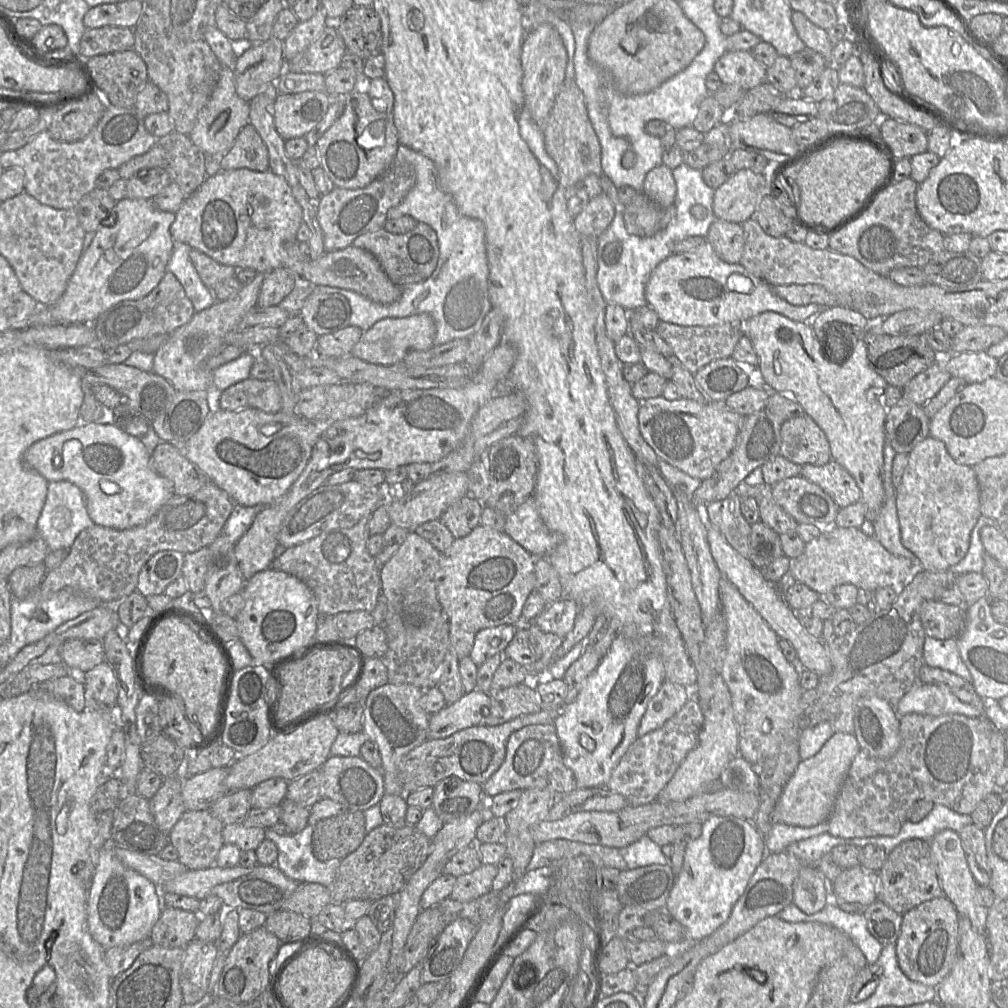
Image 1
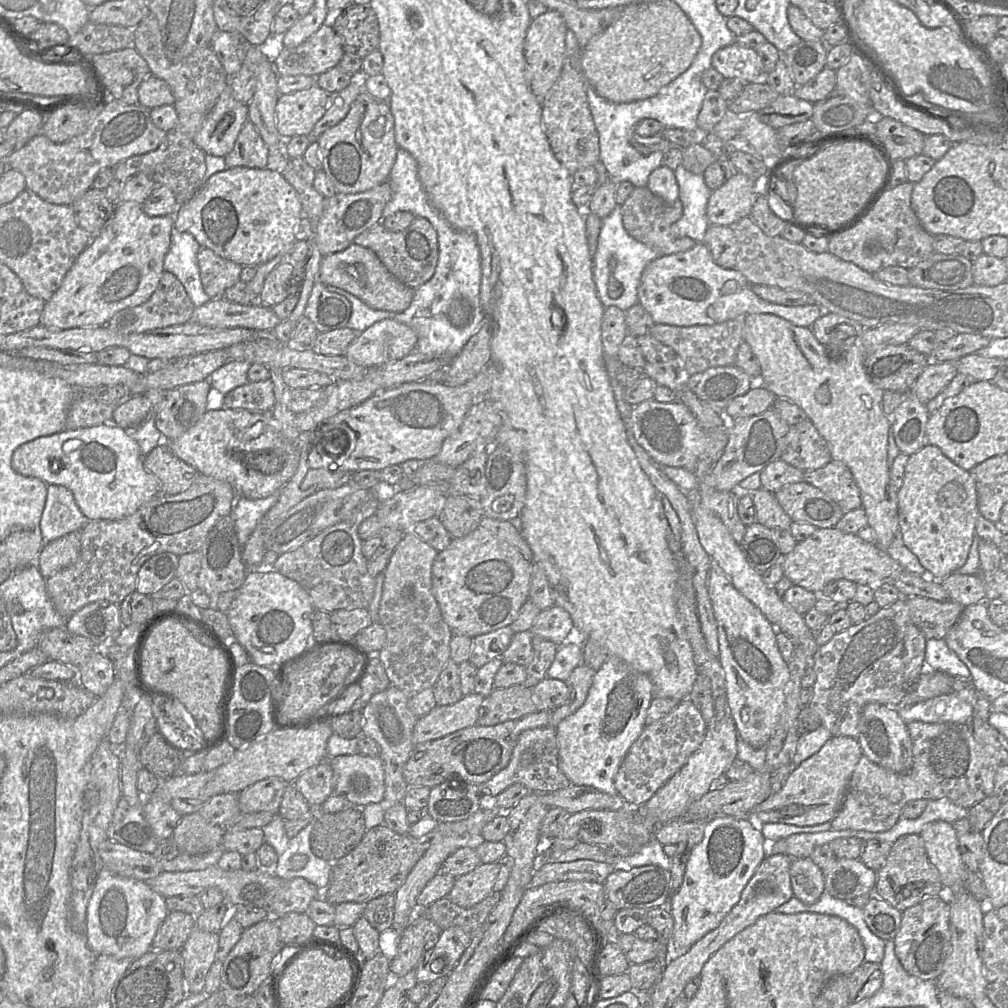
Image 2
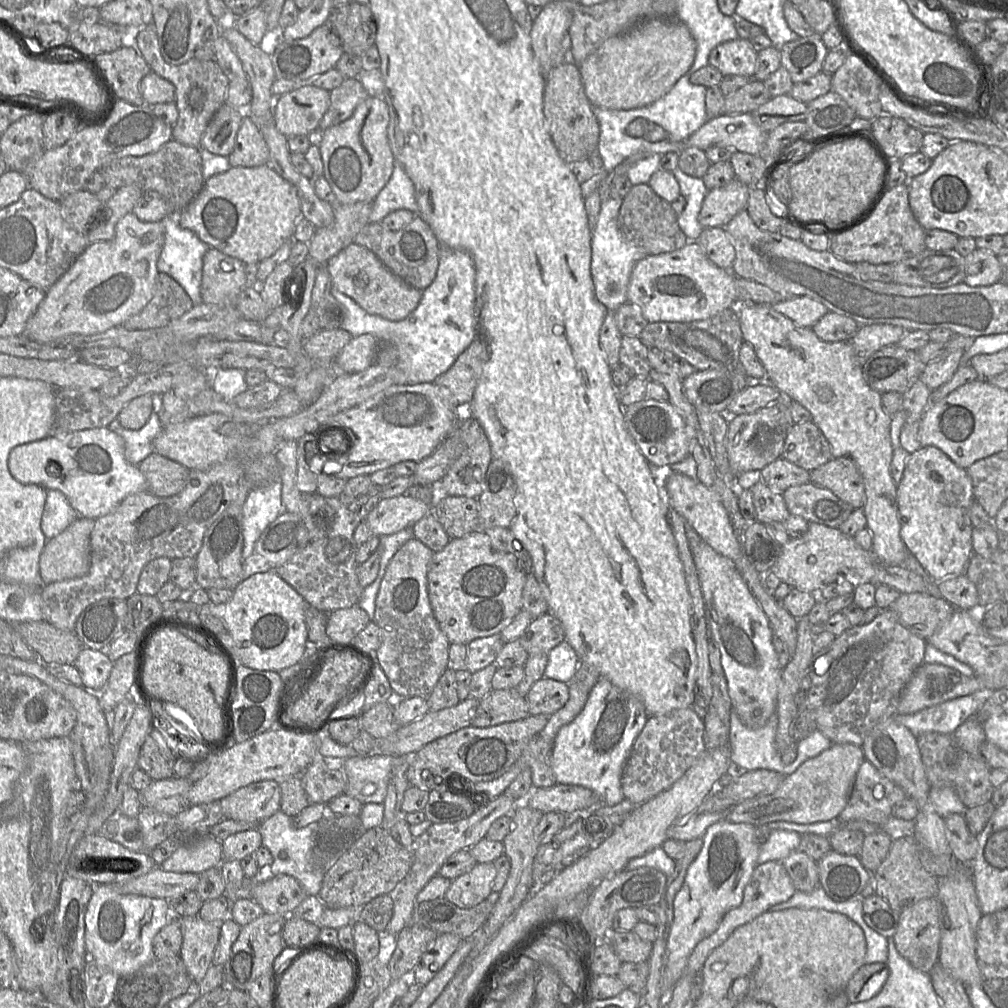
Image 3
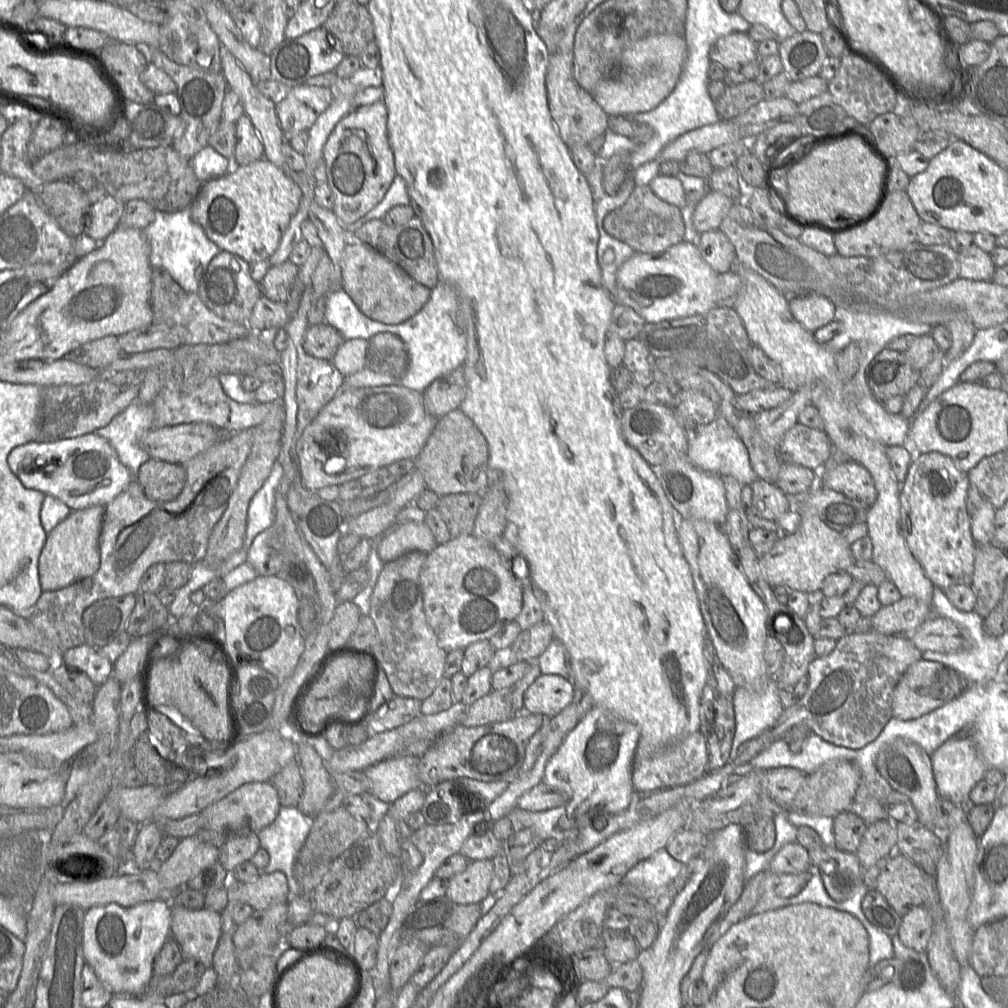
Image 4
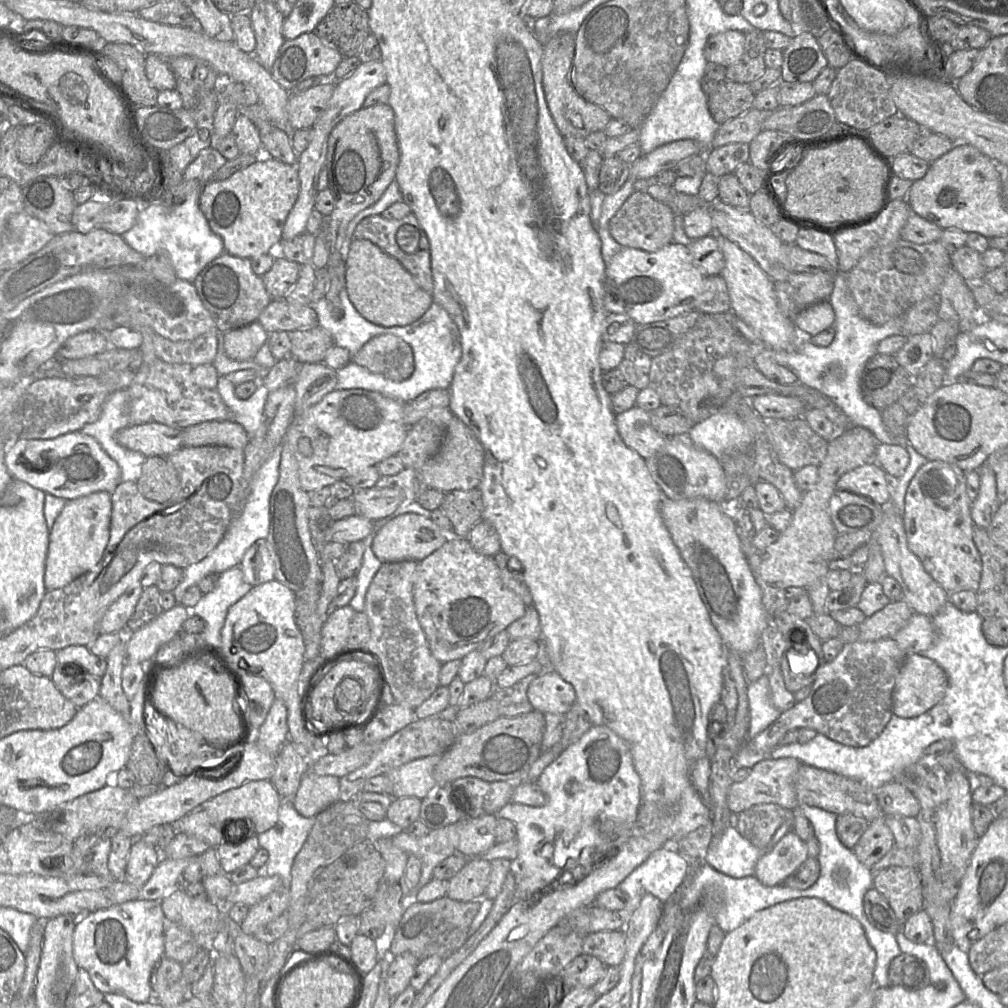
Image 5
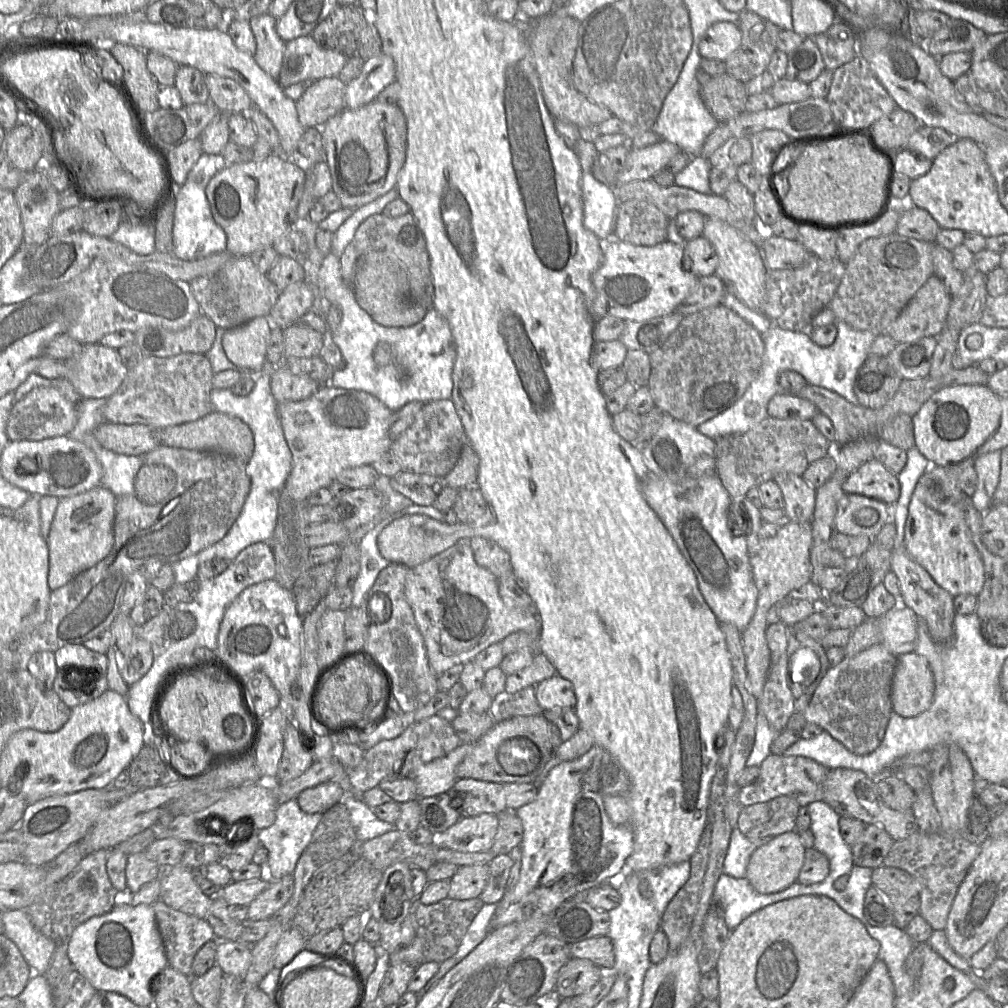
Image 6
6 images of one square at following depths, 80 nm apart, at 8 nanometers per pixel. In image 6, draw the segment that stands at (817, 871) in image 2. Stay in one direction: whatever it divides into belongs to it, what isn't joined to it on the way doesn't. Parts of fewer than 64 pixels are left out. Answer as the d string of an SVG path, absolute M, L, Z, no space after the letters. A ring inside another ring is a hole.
M796 831L783 833L752 853L746 868L746 879L758 893L772 894L782 891L797 882L805 853L806 849Z

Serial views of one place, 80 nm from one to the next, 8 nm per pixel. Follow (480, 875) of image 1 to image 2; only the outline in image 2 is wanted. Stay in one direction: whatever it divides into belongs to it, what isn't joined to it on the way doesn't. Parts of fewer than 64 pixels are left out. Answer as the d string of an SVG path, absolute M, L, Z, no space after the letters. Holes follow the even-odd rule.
M481 863L471 872L455 878L447 898L459 907L470 908L493 892L498 873L497 863Z

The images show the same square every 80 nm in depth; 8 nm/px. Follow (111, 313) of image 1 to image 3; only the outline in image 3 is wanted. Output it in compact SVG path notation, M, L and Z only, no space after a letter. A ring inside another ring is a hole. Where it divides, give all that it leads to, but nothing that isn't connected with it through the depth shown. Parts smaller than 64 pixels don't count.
M159 272L150 302L138 314L123 322L121 327L129 331L161 328L184 315L193 306L181 285L168 274Z

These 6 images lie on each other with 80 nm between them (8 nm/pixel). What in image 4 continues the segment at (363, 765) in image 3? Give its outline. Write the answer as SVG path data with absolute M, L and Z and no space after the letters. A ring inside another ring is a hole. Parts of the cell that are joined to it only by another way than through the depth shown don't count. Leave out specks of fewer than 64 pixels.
M391 757L364 770L370 780L369 794L392 804L411 790L423 788L418 779L418 757Z

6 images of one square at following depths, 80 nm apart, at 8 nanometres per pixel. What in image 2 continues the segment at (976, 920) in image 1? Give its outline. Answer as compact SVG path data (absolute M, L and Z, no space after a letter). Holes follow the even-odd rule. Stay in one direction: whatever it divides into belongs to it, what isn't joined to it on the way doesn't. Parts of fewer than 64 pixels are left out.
M934 821L926 824L919 836L923 840L930 863L936 868L945 889L943 896L950 901L957 894L968 893L964 888L964 865L956 832L950 823Z

